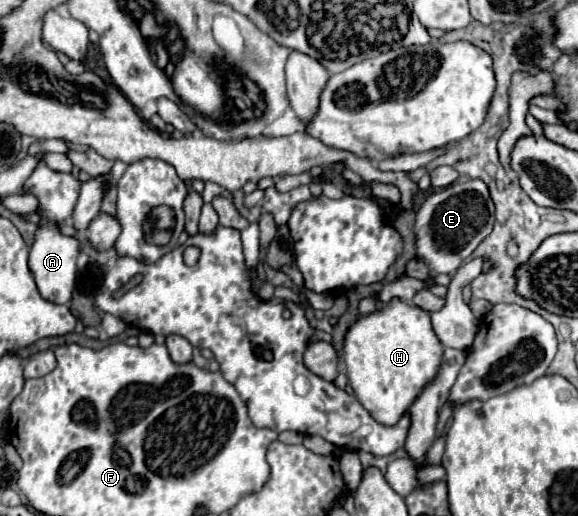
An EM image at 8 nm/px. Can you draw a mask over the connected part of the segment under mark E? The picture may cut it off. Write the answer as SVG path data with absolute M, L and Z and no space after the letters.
M463 179L429 195L415 217L417 257L435 275L451 275L493 229L495 207L481 179Z

